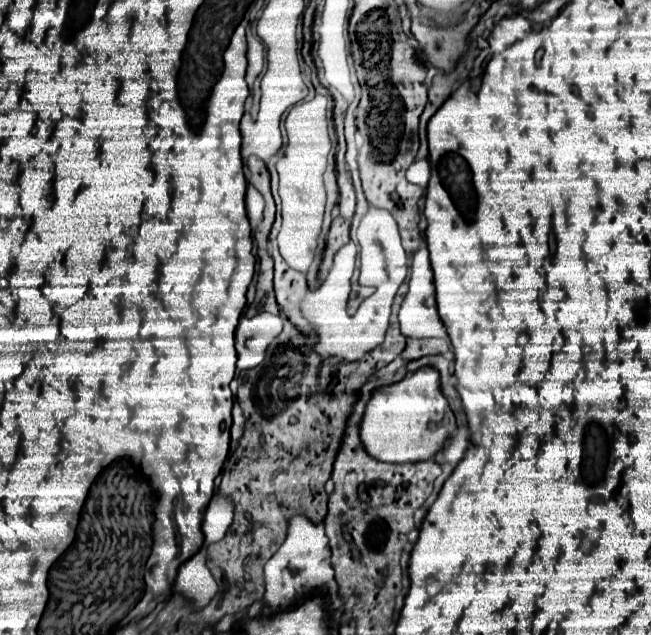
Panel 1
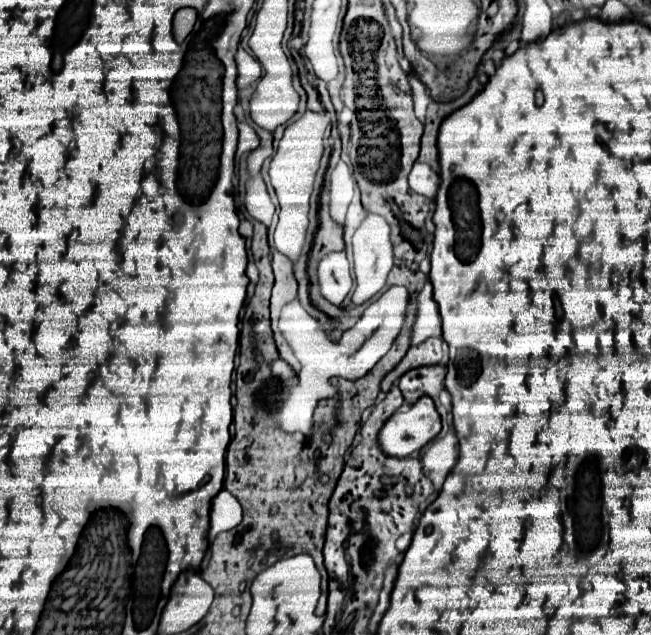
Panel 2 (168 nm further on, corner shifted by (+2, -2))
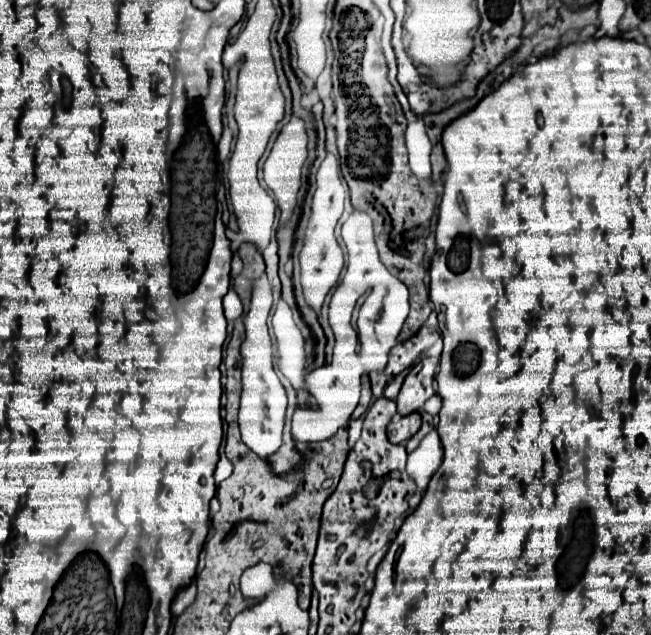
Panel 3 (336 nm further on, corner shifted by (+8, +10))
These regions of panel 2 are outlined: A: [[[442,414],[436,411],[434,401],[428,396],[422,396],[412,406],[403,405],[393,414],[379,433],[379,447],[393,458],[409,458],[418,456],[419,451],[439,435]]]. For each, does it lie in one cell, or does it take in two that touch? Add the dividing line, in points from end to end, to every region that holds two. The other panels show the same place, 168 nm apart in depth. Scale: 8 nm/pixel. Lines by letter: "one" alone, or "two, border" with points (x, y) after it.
A: one

